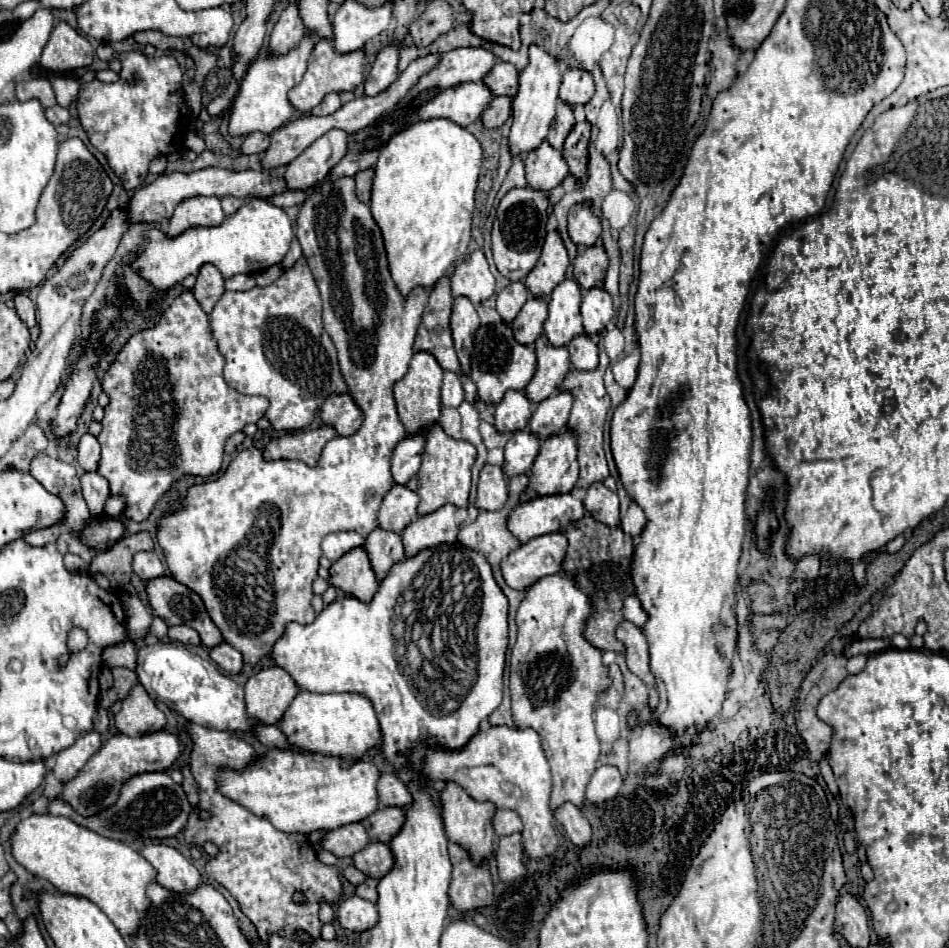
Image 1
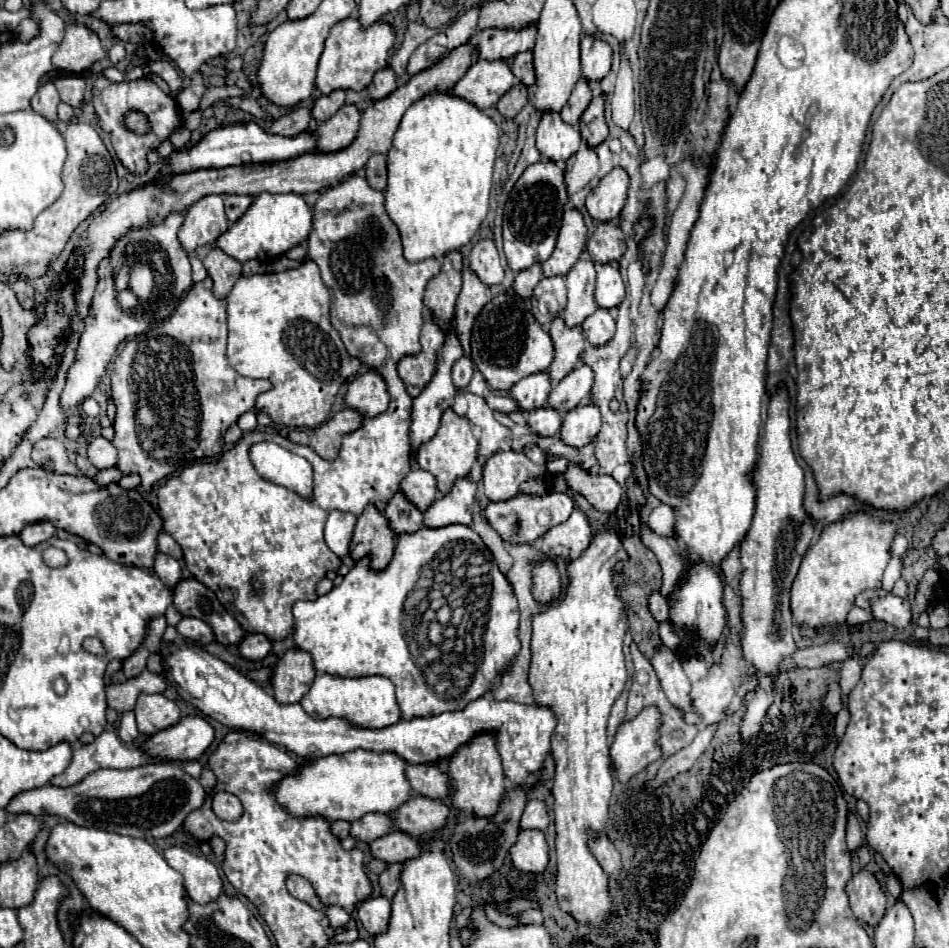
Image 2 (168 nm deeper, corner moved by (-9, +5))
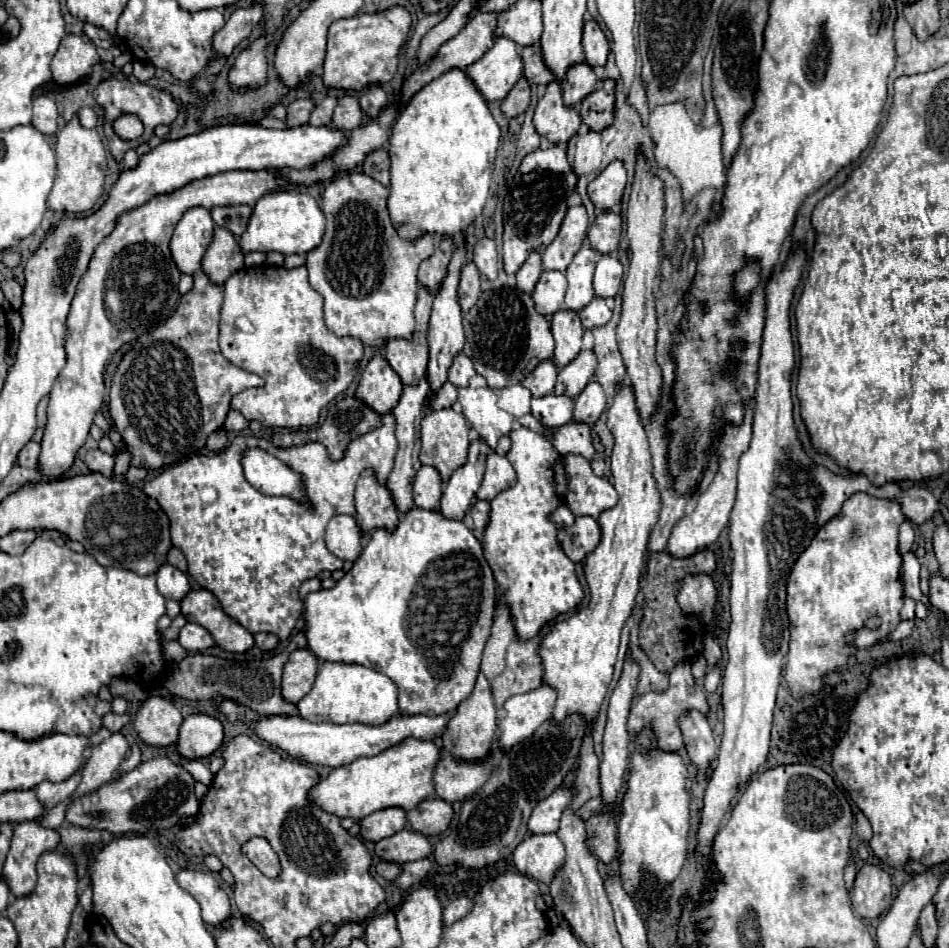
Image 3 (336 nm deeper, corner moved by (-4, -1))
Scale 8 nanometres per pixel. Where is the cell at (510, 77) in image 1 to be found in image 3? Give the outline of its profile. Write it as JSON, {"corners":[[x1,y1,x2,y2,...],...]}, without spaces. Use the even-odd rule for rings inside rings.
{"corners":[[539,44,519,48,519,54,523,56,523,64,525,64,523,76,527,76,527,80,531,84,549,84,551,80,555,80,555,74,543,62,543,54,541,54]]}

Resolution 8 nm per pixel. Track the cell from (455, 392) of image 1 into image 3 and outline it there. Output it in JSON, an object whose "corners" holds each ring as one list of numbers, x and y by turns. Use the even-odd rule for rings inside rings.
{"corners":[[459,352,455,358,453,358,453,364,451,368,447,370,447,380,455,386,467,386,469,384,469,378,475,376,475,368,473,368,473,362,471,358,467,358,463,352]]}

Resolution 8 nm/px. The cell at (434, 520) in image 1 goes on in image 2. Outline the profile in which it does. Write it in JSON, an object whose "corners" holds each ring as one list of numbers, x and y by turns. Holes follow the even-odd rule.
{"corners":[[458,478,454,488,438,498,426,512,424,512,424,526,426,528,440,528,450,524,464,524,472,526,472,504,476,498,476,482,468,478]]}

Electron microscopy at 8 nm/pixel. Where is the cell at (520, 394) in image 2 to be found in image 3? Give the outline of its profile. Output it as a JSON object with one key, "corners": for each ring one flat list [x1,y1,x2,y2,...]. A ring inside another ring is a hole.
{"corners":[[551,358,543,360,525,380,523,386,531,390,533,396,545,396,547,392,553,392,555,382,557,382,557,366]]}

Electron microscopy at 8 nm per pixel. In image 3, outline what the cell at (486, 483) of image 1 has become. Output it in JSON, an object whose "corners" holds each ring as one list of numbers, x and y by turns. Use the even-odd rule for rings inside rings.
{"corners":[[497,452,487,456,487,466,485,466,485,476,481,482,481,488,477,490,479,500,493,500,499,492,511,488,515,484,517,476,511,466,511,462,505,456,499,456]]}

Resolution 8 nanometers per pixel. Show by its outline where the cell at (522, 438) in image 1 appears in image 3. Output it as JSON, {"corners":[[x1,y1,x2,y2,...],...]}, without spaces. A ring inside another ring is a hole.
{"corners":[[547,394,541,398,533,398,531,402,531,414,547,428,559,428,573,418,573,406,575,400,571,396,557,396,557,394]]}

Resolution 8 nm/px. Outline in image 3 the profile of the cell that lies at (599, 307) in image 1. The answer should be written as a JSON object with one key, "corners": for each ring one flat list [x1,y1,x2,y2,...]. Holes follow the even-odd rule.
{"corners":[[603,254,597,262,595,276,593,276,593,288,597,296,613,298,623,282,623,264,613,254]]}

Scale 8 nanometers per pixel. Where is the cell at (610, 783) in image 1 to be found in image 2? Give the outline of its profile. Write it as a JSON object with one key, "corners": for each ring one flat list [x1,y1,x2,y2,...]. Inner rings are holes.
{"corners":[[646,708,632,722,624,722,618,728,614,744,610,746,610,760,620,782,628,782,650,762,660,758,660,750,656,746,658,724,658,710]]}

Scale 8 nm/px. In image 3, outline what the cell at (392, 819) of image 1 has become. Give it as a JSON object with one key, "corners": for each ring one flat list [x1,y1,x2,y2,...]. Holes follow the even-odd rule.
{"corners":[[427,798,407,812,411,828,423,832,425,836,437,836,449,828,455,812,453,806,441,798]]}

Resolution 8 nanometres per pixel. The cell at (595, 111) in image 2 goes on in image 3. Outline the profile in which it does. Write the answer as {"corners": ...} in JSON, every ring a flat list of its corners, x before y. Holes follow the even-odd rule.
{"corners":[[603,80,581,100,581,118,591,130,603,130,615,116,615,80]]}

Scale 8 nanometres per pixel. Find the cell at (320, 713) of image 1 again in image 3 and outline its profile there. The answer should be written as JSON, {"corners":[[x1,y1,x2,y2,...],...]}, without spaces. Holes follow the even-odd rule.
{"corners":[[323,662,311,692,297,702,297,708,299,716,313,722,329,720,333,724,349,724,349,722,385,724,399,710,397,686,385,674,361,664]]}

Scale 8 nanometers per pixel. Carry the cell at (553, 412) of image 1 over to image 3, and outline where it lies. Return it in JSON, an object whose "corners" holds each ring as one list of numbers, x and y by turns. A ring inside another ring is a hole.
{"corners":[[581,350,575,360,571,360,565,368,559,370,559,380,555,392,567,392,567,396,575,398,591,380,597,368,597,358,593,350]]}

